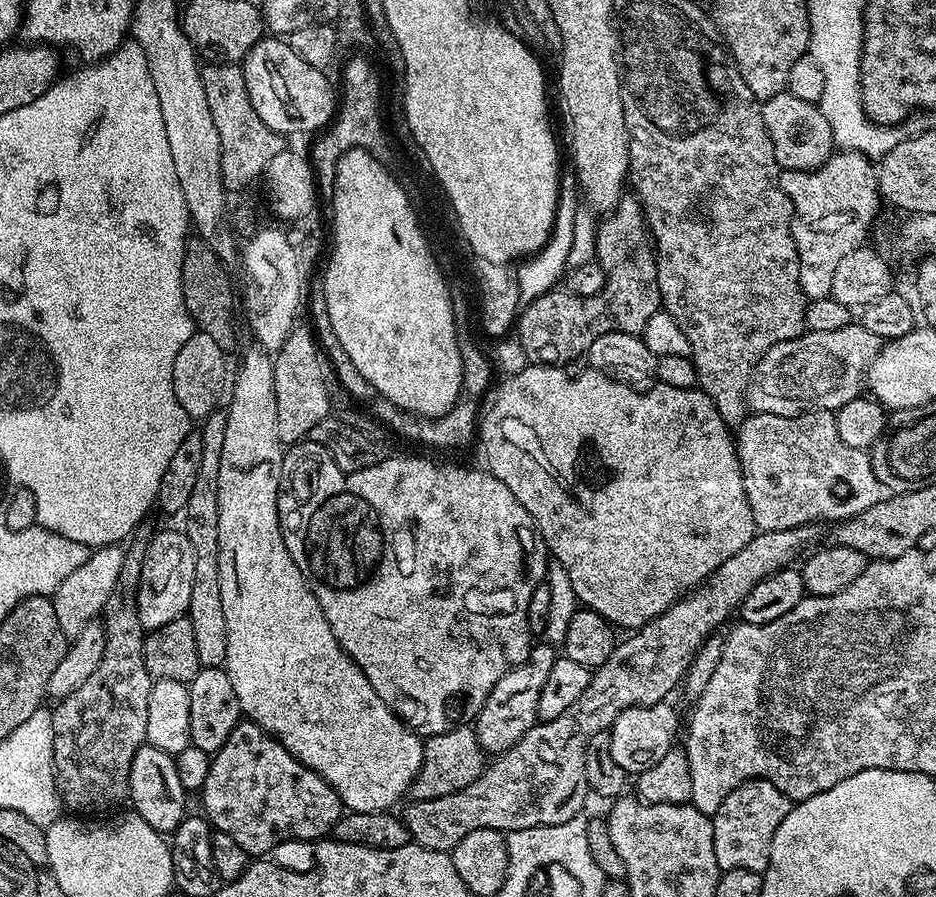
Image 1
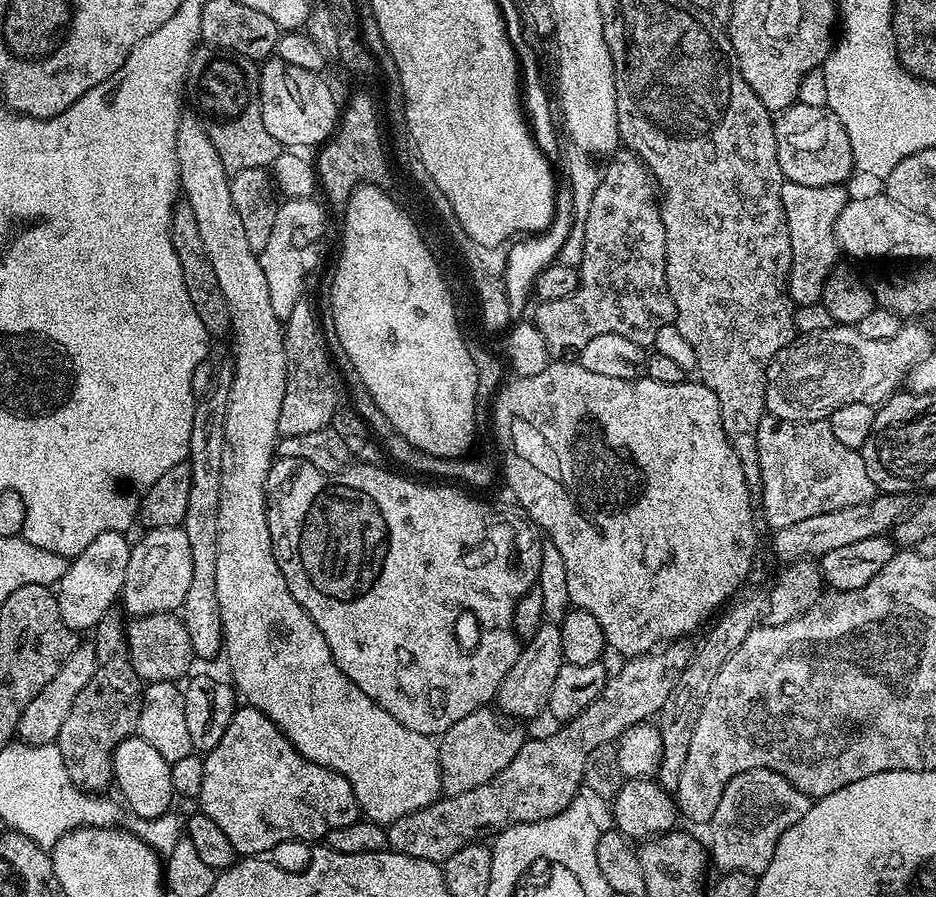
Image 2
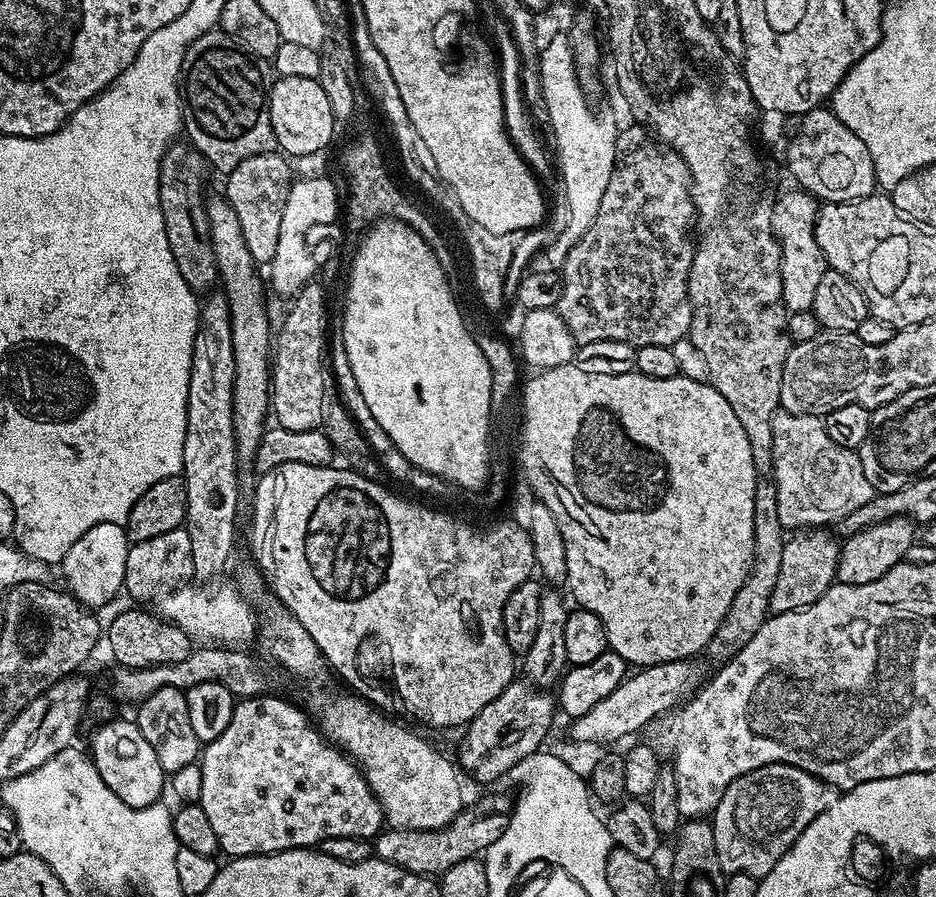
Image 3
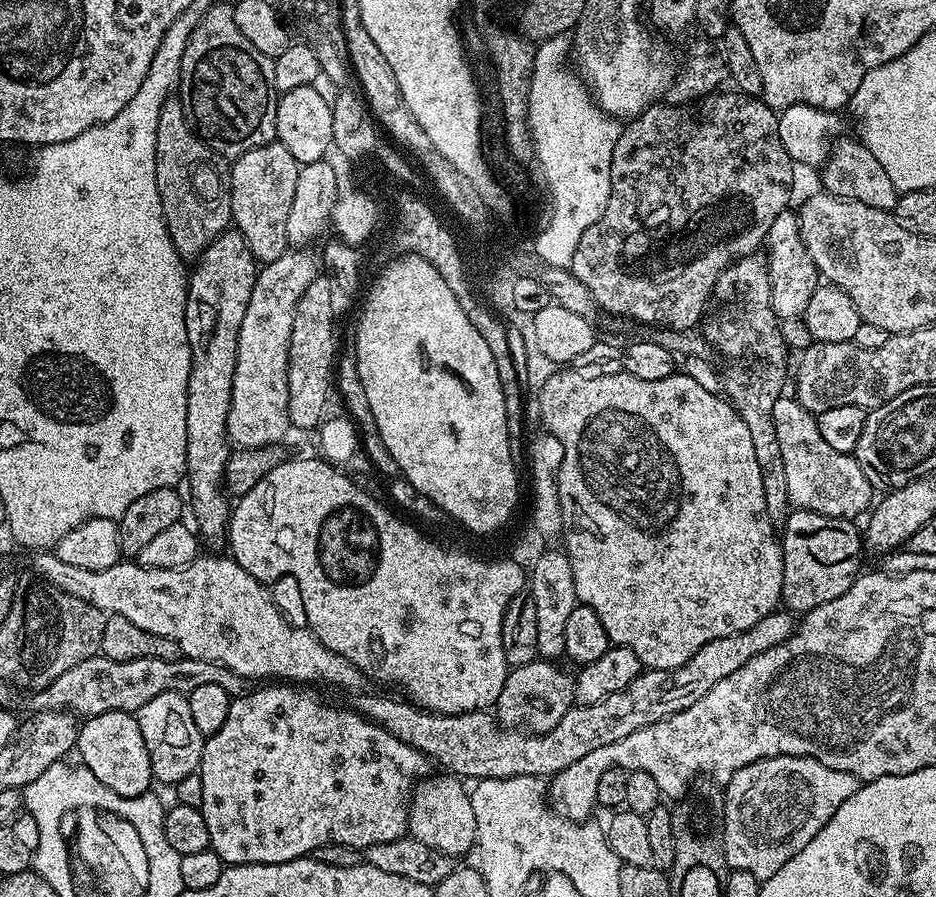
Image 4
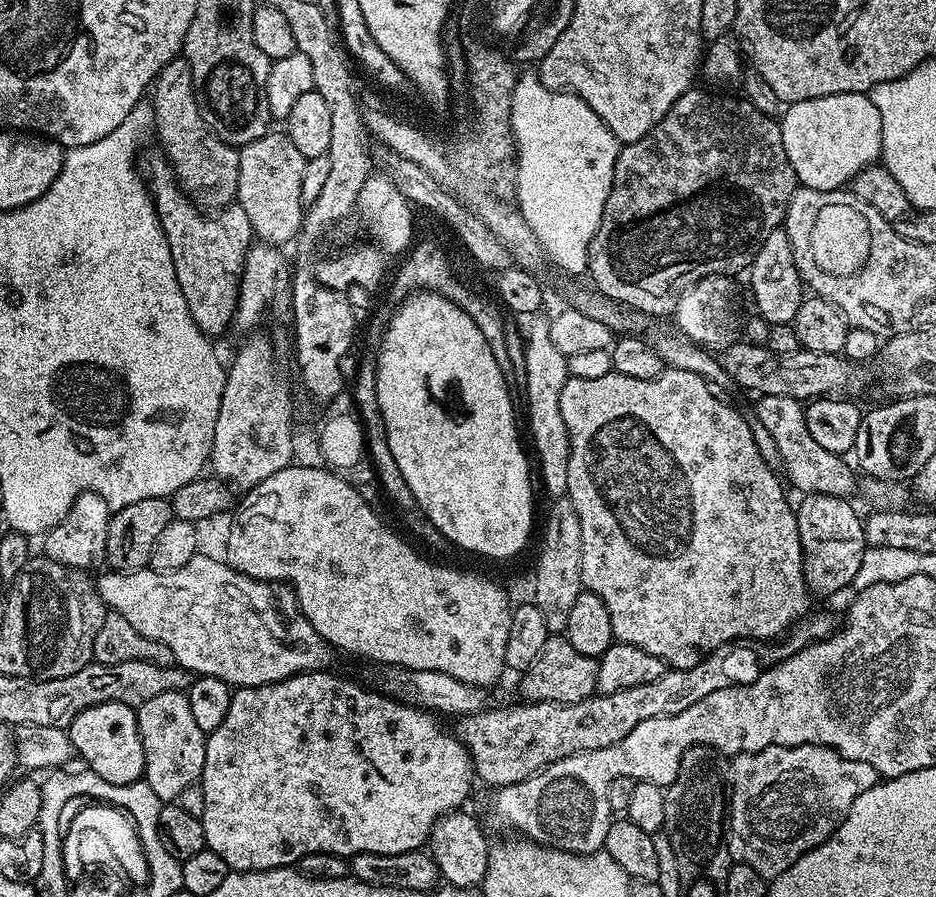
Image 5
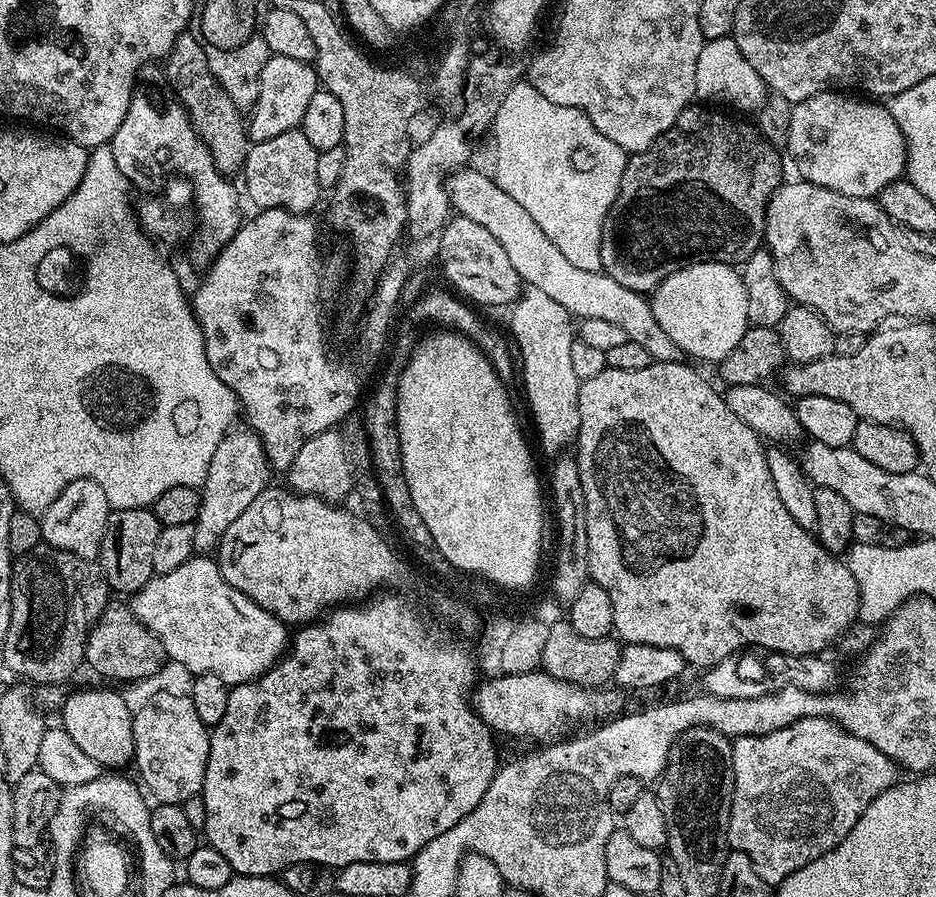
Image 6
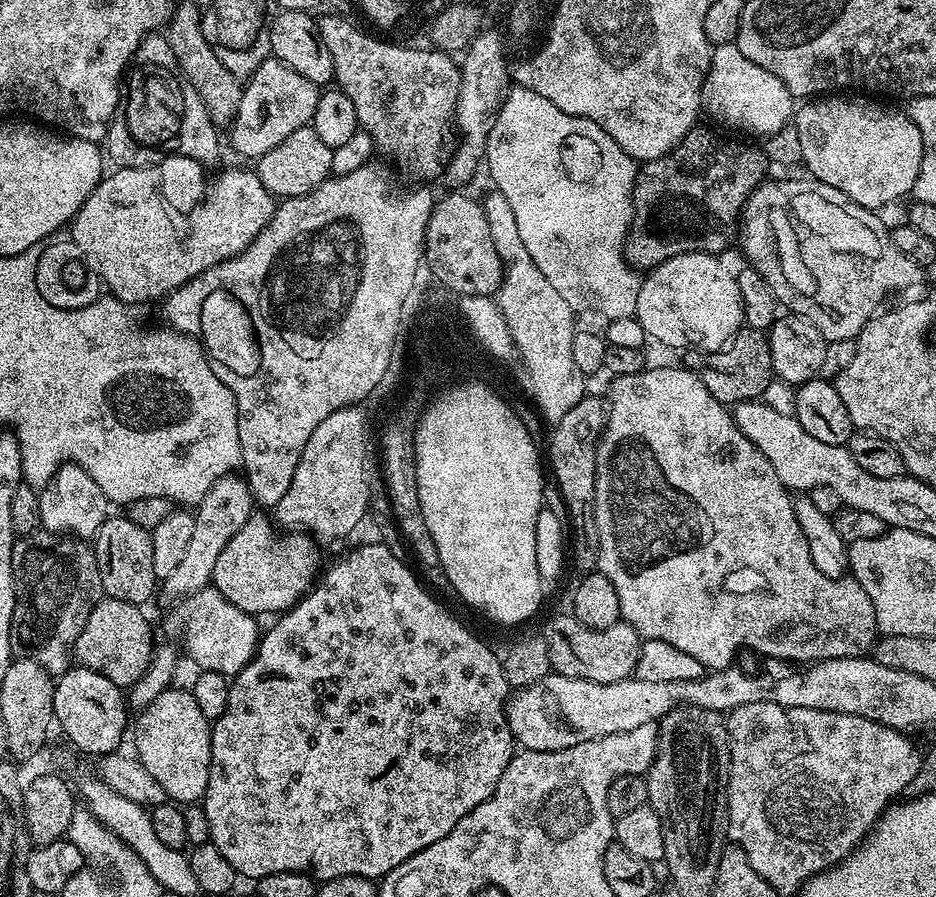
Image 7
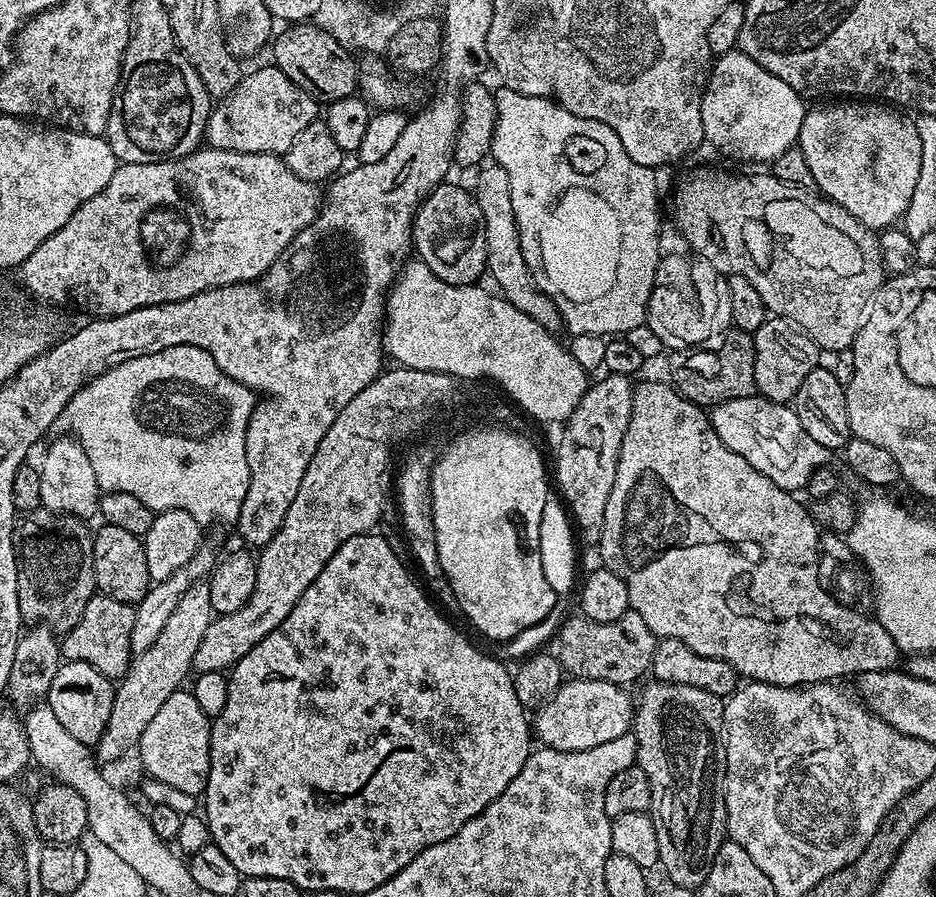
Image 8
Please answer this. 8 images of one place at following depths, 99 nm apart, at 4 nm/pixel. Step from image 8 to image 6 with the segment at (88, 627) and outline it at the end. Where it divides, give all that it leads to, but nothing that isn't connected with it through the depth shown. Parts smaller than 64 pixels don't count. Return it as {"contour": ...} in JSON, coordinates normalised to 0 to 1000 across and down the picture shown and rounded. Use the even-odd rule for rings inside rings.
{"contour":[[[116,672],[103,697],[94,703],[90,740],[115,758],[158,758],[174,747],[178,736],[171,712],[141,683],[136,672]]]}

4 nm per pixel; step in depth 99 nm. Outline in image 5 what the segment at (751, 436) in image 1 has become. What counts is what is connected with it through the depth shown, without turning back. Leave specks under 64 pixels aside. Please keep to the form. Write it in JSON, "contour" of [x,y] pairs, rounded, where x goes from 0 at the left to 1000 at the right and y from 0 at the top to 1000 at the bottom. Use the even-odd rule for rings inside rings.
{"contour":[[[831,439],[812,441],[809,447],[807,467],[814,475],[818,475],[818,479],[823,479],[823,488],[827,488],[828,495],[831,496],[831,506],[835,506],[835,526],[840,535],[842,530],[841,538],[856,544],[854,547],[859,551],[873,548],[909,554],[915,535],[906,523],[905,512],[893,508],[887,502],[878,502],[878,497],[874,497],[870,488],[865,488],[865,479],[861,479],[860,452],[854,446]]]}

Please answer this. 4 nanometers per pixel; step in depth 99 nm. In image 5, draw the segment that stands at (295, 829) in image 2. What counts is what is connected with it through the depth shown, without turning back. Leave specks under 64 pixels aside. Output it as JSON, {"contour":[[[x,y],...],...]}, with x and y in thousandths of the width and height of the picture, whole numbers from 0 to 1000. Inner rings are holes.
{"contour":[[[355,747],[340,749],[319,749],[296,763],[281,763],[275,767],[252,767],[248,773],[246,792],[237,800],[233,814],[221,817],[218,831],[220,845],[213,874],[220,890],[220,903],[213,910],[216,925],[220,930],[220,944],[237,961],[241,961],[250,972],[275,972],[290,968],[306,968],[319,964],[327,952],[343,950],[375,957],[382,952],[434,952],[452,946],[458,940],[462,922],[480,905],[486,905],[504,883],[506,857],[504,842],[488,825],[482,815],[470,812],[462,794],[446,789],[442,785],[428,785],[418,780],[405,769],[388,767],[376,758],[358,754]]]}

